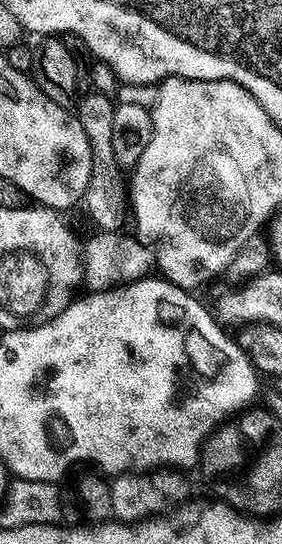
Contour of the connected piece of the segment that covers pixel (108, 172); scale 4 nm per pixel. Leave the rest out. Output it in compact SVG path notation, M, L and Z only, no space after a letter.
M89 91L89 96L85 95L78 104L78 115L82 122L82 130L86 130L86 138L90 142L90 154L92 155L92 165L90 166L90 182L86 186L83 207L88 207L88 216L97 225L95 226L102 232L119 232L125 226L124 219L127 221L130 216L130 188L126 183L126 174L118 166L118 161L114 158L113 151L113 125L114 114L117 105L112 96L104 96L98 91Z

